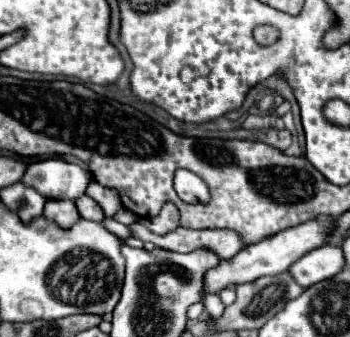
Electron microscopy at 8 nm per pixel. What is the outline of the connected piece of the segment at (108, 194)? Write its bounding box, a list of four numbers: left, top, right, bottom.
[86,182,122,216]

